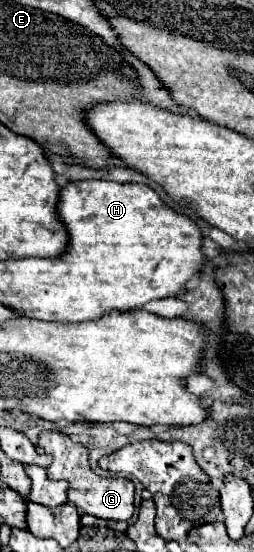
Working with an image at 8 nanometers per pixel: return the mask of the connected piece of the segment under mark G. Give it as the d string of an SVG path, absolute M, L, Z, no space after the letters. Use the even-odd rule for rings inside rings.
M42 432L38 446L52 456L52 464L48 468L50 480L66 480L68 486L68 502L72 502L82 514L96 516L100 520L130 520L134 514L134 484L126 478L96 476L88 466L88 450L74 442L70 436L62 432Z

